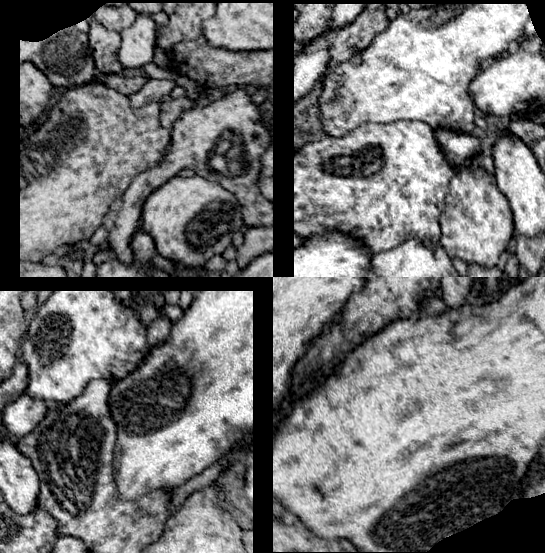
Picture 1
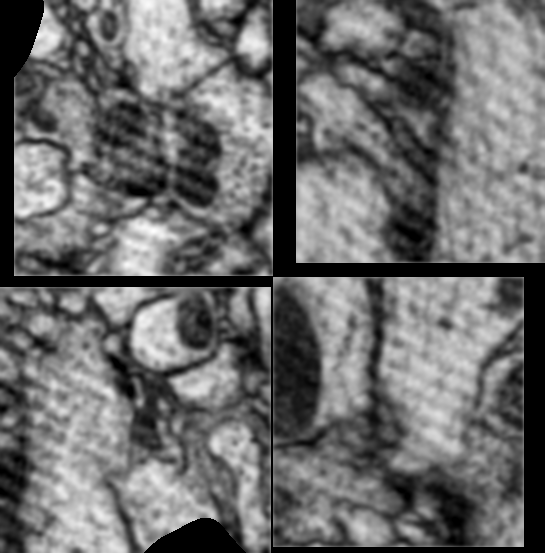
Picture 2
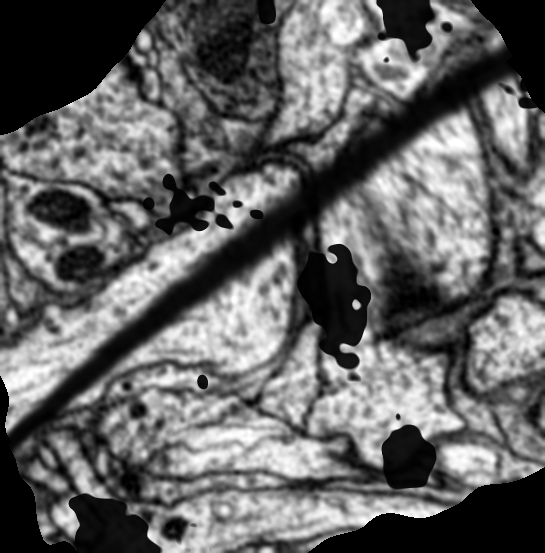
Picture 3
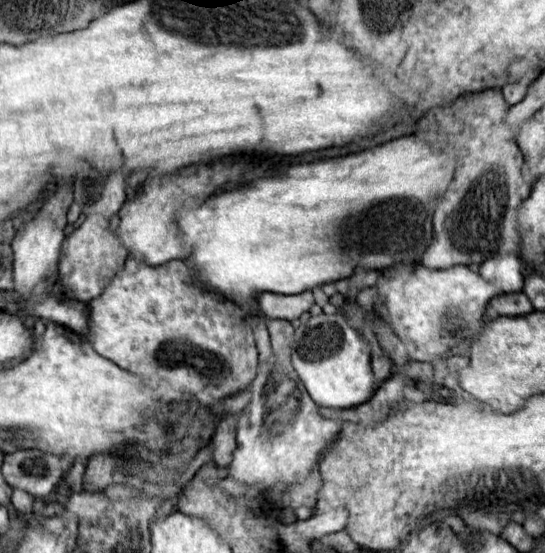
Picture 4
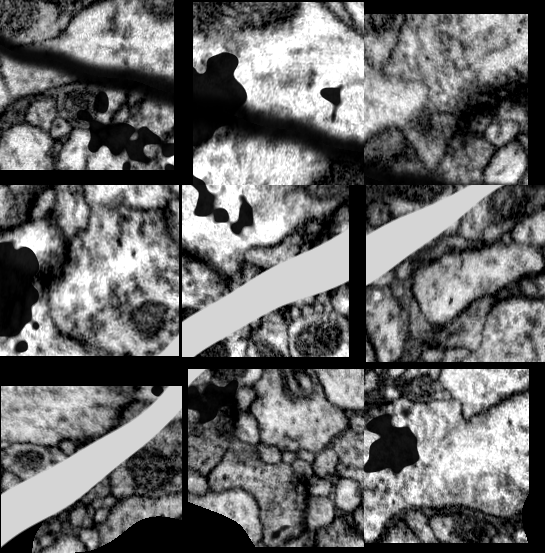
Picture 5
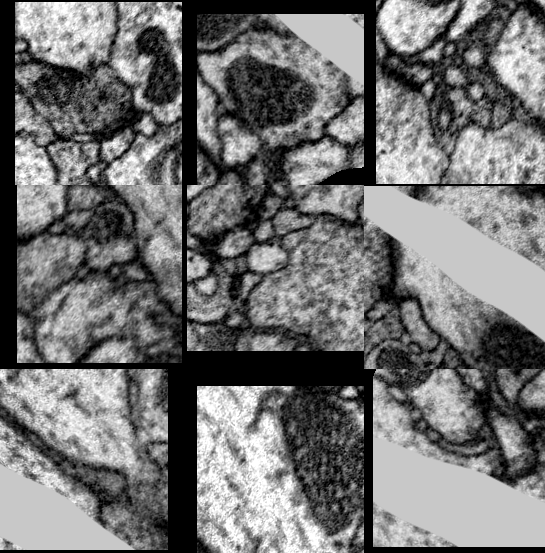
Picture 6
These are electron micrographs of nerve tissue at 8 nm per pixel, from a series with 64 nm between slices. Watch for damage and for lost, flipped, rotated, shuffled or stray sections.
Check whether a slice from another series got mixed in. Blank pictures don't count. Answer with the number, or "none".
3

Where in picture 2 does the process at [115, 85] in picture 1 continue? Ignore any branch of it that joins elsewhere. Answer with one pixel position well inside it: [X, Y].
[20, 339]

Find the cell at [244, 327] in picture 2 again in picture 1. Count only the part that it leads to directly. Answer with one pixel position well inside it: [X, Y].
[258, 241]

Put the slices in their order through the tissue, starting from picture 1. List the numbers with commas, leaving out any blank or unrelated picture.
1, 4, 6, 5, 2

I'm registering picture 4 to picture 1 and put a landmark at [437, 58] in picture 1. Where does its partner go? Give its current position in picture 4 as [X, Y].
[52, 397]

